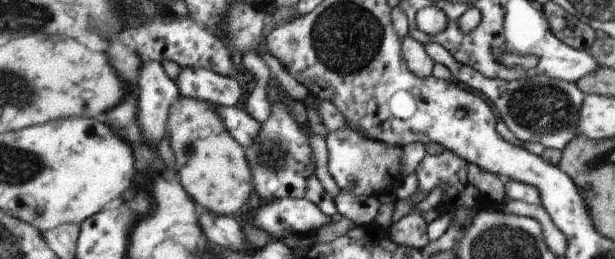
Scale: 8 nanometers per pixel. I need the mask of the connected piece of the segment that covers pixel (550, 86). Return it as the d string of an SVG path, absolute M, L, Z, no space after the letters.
M424 38L420 43L433 63L440 63L449 69L452 80L461 82L489 98L489 102L493 102L499 112L501 121L505 122L517 139L561 151L577 136L580 106L584 104L585 98L590 96L577 87L577 82L557 81L557 78L549 78L547 74L518 81L487 79L470 67L457 63L443 46L433 42L431 38Z

